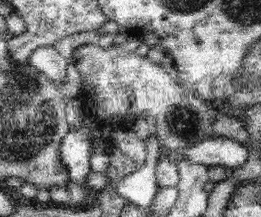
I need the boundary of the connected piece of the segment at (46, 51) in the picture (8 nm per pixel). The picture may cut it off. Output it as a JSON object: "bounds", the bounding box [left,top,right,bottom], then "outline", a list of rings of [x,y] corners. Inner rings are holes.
{"bounds":[29,46,67,88],"outline":[[[54,46],[39,47],[29,57],[29,61],[36,71],[46,75],[58,88],[66,82],[67,61]]]}

